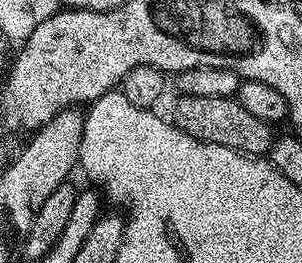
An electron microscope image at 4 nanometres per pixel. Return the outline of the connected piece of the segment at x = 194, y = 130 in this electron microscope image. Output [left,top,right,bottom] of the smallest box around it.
[173,96,273,156]

